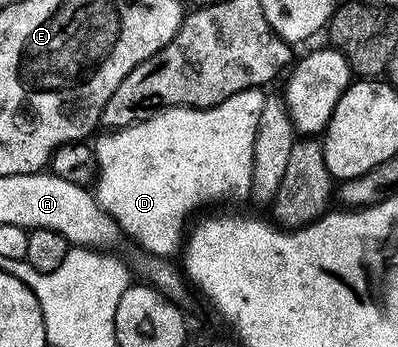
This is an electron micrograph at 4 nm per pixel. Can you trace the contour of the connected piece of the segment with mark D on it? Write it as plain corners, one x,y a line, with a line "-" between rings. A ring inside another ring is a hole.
253,89
234,93
234,97
213,107
165,107
138,123
104,133
108,135
97,141
96,149
94,145
94,167
98,172
94,196
101,210
115,221
125,236
137,239
146,250
153,251
153,256
171,256
171,251
181,246
182,232
191,211
215,199
228,199
239,187
251,188
255,131
265,96
263,90

